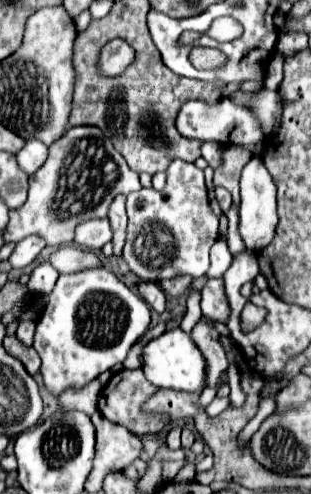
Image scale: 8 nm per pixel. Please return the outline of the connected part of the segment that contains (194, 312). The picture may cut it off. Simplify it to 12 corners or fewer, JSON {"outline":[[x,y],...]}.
{"outline":[[200,291],[188,293],[188,311],[180,321],[180,329],[190,333],[200,321]]}

